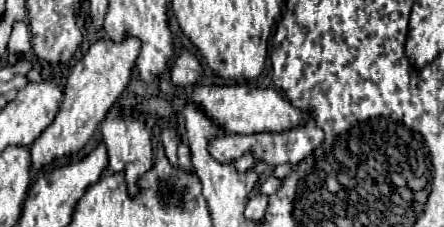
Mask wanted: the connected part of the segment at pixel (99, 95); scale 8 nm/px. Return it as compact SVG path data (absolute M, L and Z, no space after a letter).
M129 36L121 42L99 38L97 42L93 42L89 46L89 50L77 60L73 72L67 78L59 114L43 130L43 134L35 140L35 144L31 148L35 170L43 168L45 164L49 164L57 158L69 156L87 144L87 140L93 136L95 128L105 120L107 110L125 92L139 52L141 52L141 42L139 42L139 38L133 38L133 36Z

